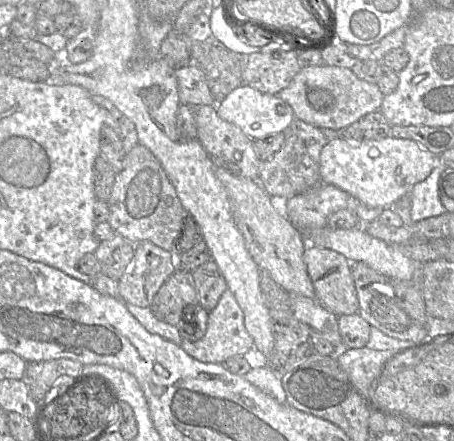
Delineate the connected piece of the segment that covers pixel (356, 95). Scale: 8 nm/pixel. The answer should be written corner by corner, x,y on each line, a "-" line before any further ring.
327,64
302,67
277,96
292,107
295,119
333,130
341,130
364,115
380,110
384,97
376,84
359,79
350,68

